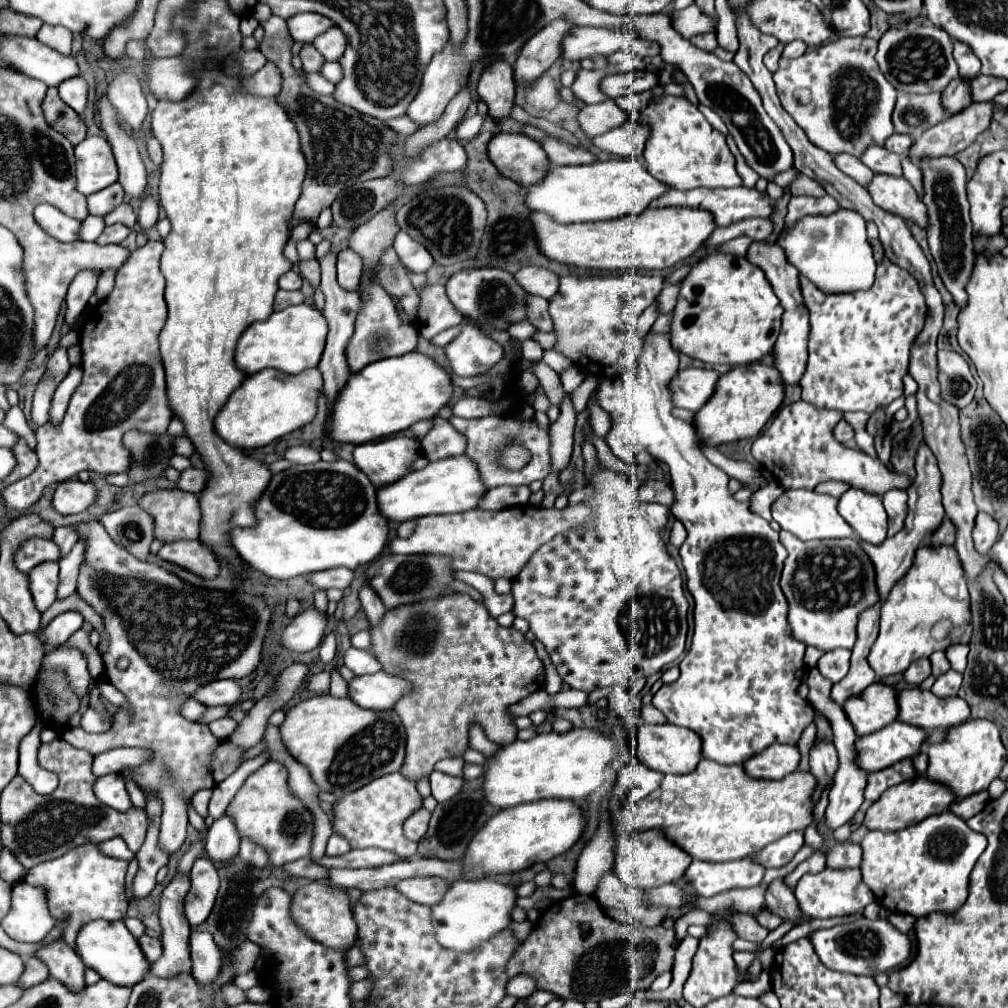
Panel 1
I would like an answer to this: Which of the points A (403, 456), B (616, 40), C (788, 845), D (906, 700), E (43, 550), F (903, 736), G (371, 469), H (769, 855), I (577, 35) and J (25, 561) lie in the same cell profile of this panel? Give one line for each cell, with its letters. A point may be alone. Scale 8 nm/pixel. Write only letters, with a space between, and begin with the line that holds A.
A G
B I
C H
D
E J
F

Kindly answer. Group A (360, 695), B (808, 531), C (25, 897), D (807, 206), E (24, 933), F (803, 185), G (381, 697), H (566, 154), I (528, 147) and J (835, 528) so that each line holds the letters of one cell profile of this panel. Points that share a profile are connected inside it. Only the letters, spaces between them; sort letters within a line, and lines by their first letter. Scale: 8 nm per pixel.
A G
B J
C E
D
F
H
I

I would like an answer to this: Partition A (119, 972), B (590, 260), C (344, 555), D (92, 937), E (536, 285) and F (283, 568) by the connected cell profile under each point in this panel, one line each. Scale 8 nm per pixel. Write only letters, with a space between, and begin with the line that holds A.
A D
B
C F
E

